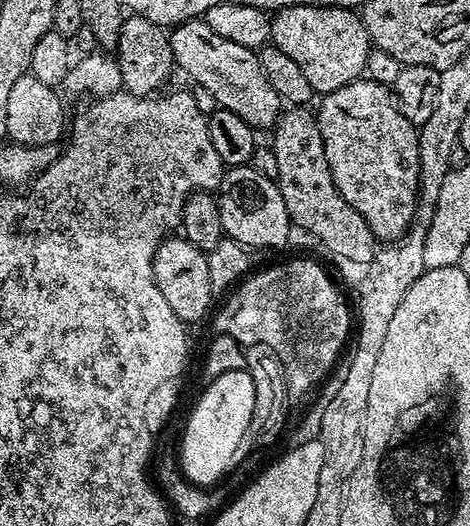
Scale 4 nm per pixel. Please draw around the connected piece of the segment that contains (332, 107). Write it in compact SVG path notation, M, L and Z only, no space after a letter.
M361 78L327 93L315 118L320 123L322 142L326 150L326 162L334 178L334 186L376 235L377 241L401 240L416 217L416 197L420 190L420 133L396 105L393 89L367 78Z

